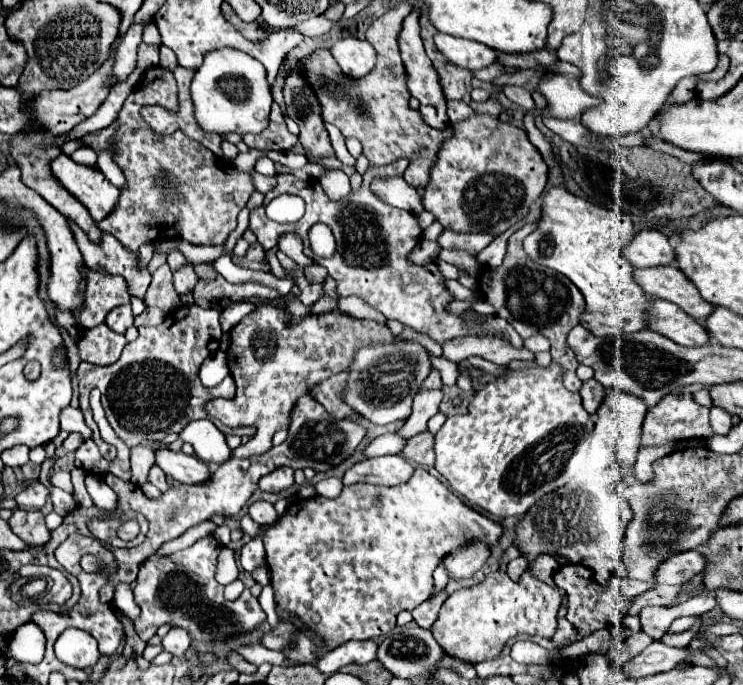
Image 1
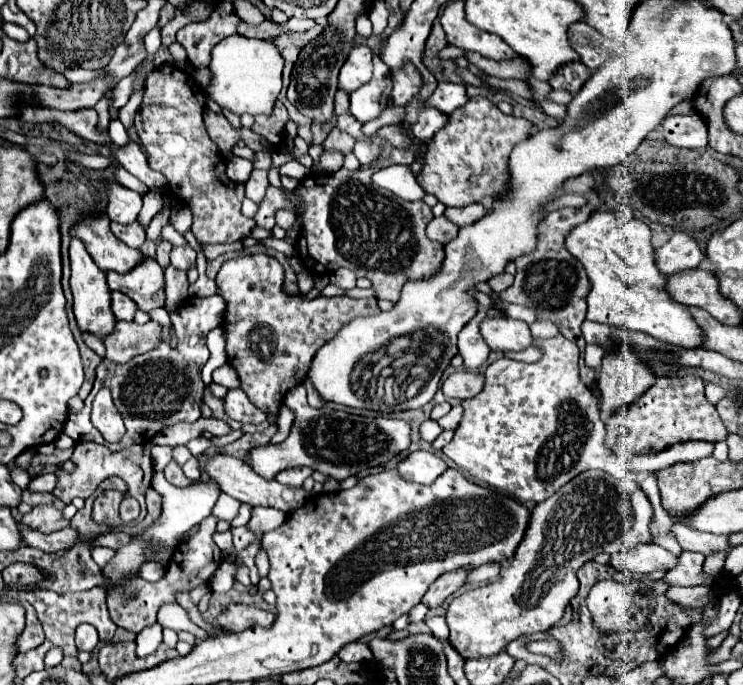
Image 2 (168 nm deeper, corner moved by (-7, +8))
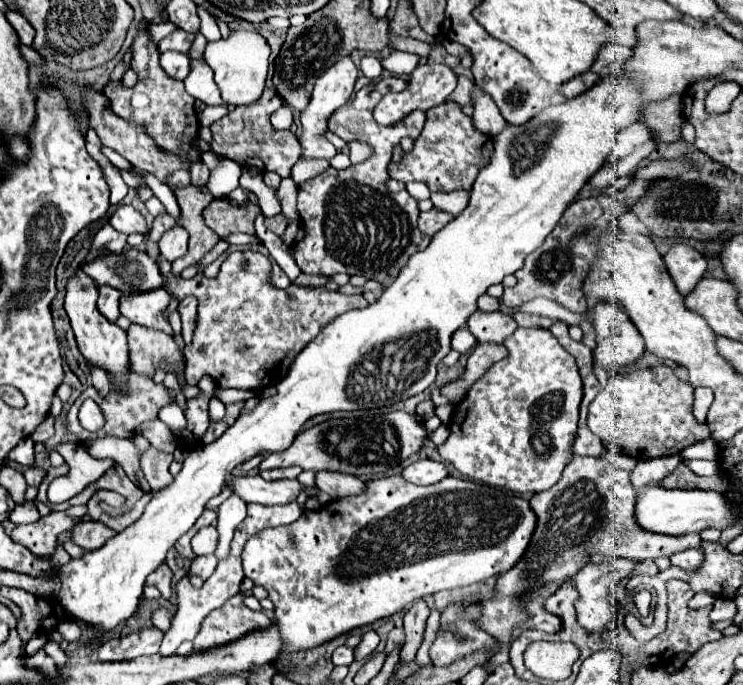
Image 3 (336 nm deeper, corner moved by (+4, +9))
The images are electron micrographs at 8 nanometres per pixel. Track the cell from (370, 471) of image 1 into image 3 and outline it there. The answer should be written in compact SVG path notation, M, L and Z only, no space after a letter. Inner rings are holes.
M416 460L402 470L402 478L412 484L436 484L448 476L448 470L442 462L434 460Z

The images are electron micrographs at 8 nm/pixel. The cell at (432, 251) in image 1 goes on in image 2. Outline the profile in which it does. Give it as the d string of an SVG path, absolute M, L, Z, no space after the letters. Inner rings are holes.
M435 217L427 225L427 237L437 241L437 243L441 243L441 245L451 241L457 235L457 231L459 231L459 227L453 221L449 221L447 217Z

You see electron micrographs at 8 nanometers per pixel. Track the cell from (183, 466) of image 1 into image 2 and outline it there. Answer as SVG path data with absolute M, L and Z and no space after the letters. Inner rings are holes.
M199 455L197 459L199 459L199 465L203 467L203 471L209 477L213 477L215 481L219 481L219 487L223 493L227 493L233 499L247 503L251 507L275 507L283 513L289 513L291 509L299 509L309 497L309 493L303 487L291 487L291 485L281 485L275 479L263 479L241 459L235 459L229 455L217 455L213 459L205 459L203 455Z

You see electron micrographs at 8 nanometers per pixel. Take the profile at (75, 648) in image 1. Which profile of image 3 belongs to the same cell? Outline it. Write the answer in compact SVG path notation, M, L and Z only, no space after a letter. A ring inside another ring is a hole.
M72 620L62 622L62 624L58 626L58 632L62 634L62 638L64 638L66 642L78 642L78 640L80 640L80 636L82 636L80 626L78 626L76 622L72 622Z

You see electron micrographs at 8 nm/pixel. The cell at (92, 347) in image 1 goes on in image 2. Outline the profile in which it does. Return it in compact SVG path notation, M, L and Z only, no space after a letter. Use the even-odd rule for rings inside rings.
M117 321L115 333L107 337L107 359L115 363L127 363L133 357L155 349L161 343L161 325L149 321L139 325L135 321Z

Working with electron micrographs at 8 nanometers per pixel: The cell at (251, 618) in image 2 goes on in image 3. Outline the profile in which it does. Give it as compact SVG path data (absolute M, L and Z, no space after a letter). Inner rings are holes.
M236 594L232 600L226 600L224 606L216 608L216 612L210 612L204 618L204 624L194 640L194 650L228 644L236 640L236 636L244 636L250 630L270 626L270 618L264 612L250 610L242 600L244 596Z

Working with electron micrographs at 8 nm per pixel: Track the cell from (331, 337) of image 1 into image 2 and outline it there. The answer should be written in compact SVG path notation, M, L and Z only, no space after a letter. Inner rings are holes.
M241 255L235 259L229 259L223 263L219 275L217 275L217 293L225 301L223 311L223 329L225 329L225 351L227 351L227 363L237 371L241 389L247 393L253 405L263 409L267 413L269 423L275 423L275 413L279 409L279 403L283 401L285 393L293 389L295 385L301 385L307 377L307 369L319 351L321 345L325 345L339 327L343 327L347 321L359 317L359 315L375 315L379 313L377 299L351 299L351 297L315 297L305 299L301 295L287 295L283 291L283 265L265 255Z

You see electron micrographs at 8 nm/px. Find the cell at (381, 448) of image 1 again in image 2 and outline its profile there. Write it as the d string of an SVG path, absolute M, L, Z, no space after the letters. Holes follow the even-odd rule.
M425 421L423 425L421 425L421 437L425 439L425 441L429 441L429 443L433 443L441 433L443 433L443 427L439 427L439 423L437 421Z

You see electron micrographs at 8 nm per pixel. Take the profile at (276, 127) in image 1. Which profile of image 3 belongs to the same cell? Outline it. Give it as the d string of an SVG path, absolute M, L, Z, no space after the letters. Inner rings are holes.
M264 90L264 94L260 96L260 100L256 100L256 104L248 104L248 106L238 106L232 112L228 112L224 118L216 120L210 130L214 134L214 142L212 142L212 150L220 152L228 158L232 158L234 162L238 162L240 166L252 166L258 168L262 172L272 170L276 174L280 174L282 178L288 178L292 172L292 166L296 160L278 160L280 156L296 156L300 154L300 146L296 146L296 136L294 142L288 142L290 132L288 130L274 130L270 126L270 114L274 110L278 110L282 106L282 98L278 94L274 94L272 90Z

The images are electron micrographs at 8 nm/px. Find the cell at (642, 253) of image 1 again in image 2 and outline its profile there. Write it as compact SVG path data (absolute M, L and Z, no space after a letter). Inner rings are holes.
M675 231L669 243L657 249L657 265L659 265L659 271L665 275L675 275L687 269L697 269L703 257L705 255L699 249L697 241L691 239L683 231Z

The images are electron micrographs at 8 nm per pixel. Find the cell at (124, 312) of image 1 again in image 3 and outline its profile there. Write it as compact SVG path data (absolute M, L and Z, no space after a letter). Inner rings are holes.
M100 286L100 296L98 296L98 310L110 320L116 322L120 316L118 310L118 300L120 300L120 292L112 286Z

